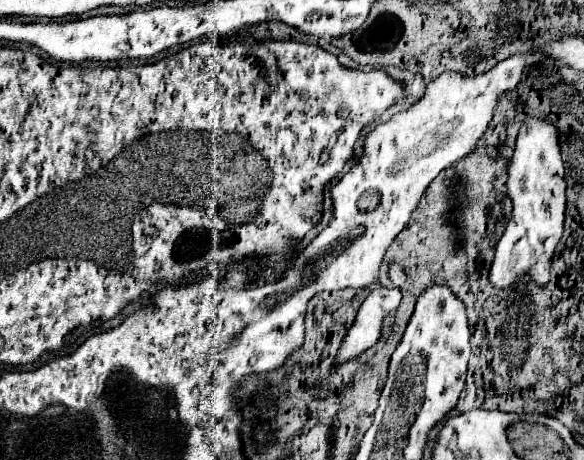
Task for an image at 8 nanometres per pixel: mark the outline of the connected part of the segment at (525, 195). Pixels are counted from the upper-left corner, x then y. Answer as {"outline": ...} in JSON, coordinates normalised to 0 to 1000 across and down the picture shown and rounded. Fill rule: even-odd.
{"outline":[[[902,252],[896,274],[889,278],[882,335],[868,365],[868,426],[878,439],[878,470],[868,487],[861,517],[854,522],[851,552],[848,552],[848,565],[841,578],[837,609],[844,613],[844,622],[878,617],[885,609],[885,600],[899,600],[896,613],[923,613],[923,617],[933,617],[943,604],[947,543],[957,530],[961,509],[964,509],[967,404],[971,404],[964,391],[964,343],[961,343],[957,296],[961,296],[961,283],[937,252]]]}

